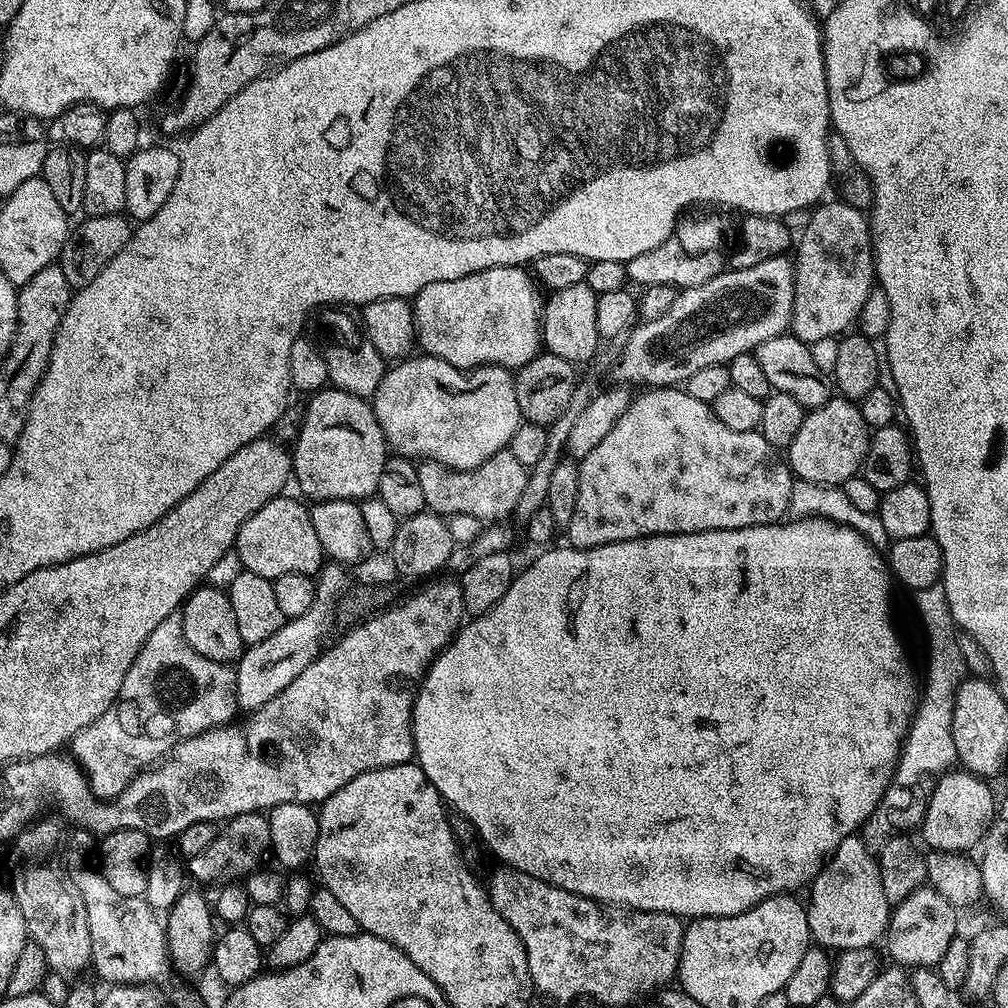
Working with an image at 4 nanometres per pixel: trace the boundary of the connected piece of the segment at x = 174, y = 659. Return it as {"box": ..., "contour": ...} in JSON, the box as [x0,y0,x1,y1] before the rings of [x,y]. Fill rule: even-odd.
{"box":[70,611,238,800],"contour":[[[174,611],[170,618],[158,622],[154,634],[146,638],[138,658],[134,658],[134,666],[126,670],[122,690],[108,707],[106,714],[74,734],[70,752],[88,777],[92,793],[99,800],[114,800],[138,773],[167,757],[181,740],[189,740],[191,736],[197,736],[211,728],[227,725],[235,717],[232,716],[235,712],[238,712],[235,671],[227,664],[202,658],[195,652],[184,637],[181,613]]]}

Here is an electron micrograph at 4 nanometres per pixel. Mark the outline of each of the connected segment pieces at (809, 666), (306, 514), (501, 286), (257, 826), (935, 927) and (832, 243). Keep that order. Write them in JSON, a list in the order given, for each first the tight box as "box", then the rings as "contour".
[{"box":[412,516,918,918],"contour":[[[821,516],[792,518],[787,522],[759,524],[749,528],[727,528],[677,536],[643,536],[637,540],[623,540],[597,548],[563,547],[542,553],[521,576],[520,573],[513,575],[512,584],[506,594],[502,594],[502,598],[490,611],[471,617],[453,636],[452,643],[437,656],[424,676],[424,683],[416,694],[416,705],[412,711],[412,737],[416,743],[414,760],[420,765],[428,781],[438,790],[445,805],[460,812],[477,827],[477,834],[485,849],[493,857],[496,855],[501,865],[522,870],[522,874],[530,874],[562,890],[570,890],[570,894],[585,896],[609,906],[665,912],[681,918],[733,916],[758,906],[771,896],[792,894],[797,891],[795,888],[800,888],[803,884],[804,887],[811,885],[820,869],[834,854],[834,850],[838,850],[838,846],[848,836],[857,835],[863,829],[864,823],[871,818],[872,811],[879,806],[880,799],[884,797],[884,791],[896,772],[896,765],[900,763],[900,750],[918,707],[918,676],[916,680],[916,672],[908,661],[908,652],[896,633],[895,622],[892,621],[894,581],[881,549],[874,547],[862,534],[858,534],[858,530],[845,524],[836,524]]]},{"box":[234,494,326,581],"contour":[[[281,494],[266,502],[262,510],[250,514],[236,535],[234,551],[247,571],[274,581],[282,574],[306,574],[315,577],[326,557],[314,534],[314,522],[307,503],[299,504],[288,494]]]},{"box":[412,266,542,370],"contour":[[[520,266],[487,268],[462,278],[454,278],[450,282],[430,282],[430,286],[423,288],[414,297],[412,304],[417,345],[427,355],[465,370],[485,364],[496,364],[509,370],[526,366],[526,362],[533,360],[542,351],[542,295],[533,273],[524,271],[528,270]]]},{"box":[186,812,271,886],"contour":[[[247,812],[233,816],[217,831],[214,842],[202,854],[187,857],[186,872],[200,884],[220,886],[225,882],[239,881],[261,867],[260,859],[271,849],[270,826],[264,812]]]},{"box":[888,886,958,970],"contour":[[[927,886],[914,890],[910,898],[895,905],[888,917],[888,956],[893,965],[905,970],[917,968],[935,969],[942,962],[942,954],[950,947],[950,942],[958,934],[956,928],[958,910],[942,894]]]},{"box":[790,203,876,346],"contour":[[[821,203],[811,213],[813,216],[804,233],[801,236],[799,233],[794,244],[794,304],[790,332],[809,346],[822,338],[847,333],[851,329],[848,327],[859,321],[862,302],[872,293],[876,279],[869,217],[854,206],[835,203]]]}]

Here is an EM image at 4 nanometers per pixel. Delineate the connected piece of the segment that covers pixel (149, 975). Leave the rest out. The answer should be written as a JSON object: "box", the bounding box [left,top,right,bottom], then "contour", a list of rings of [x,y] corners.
{"box":[62,827,174,986],"contour":[[[73,827],[72,833],[67,833],[66,843],[62,848],[62,863],[70,882],[78,890],[82,898],[82,906],[86,906],[86,922],[90,926],[90,950],[92,951],[91,967],[105,980],[105,985],[138,984],[141,986],[157,986],[164,984],[174,976],[174,965],[170,959],[170,945],[166,935],[165,925],[158,917],[157,909],[144,901],[143,896],[127,896],[118,894],[118,890],[110,887],[110,882],[94,866],[94,853],[98,848],[97,837],[84,828]]]}

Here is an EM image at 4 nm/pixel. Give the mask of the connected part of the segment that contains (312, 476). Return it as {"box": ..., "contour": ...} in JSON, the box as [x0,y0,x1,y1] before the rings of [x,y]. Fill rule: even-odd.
{"box":[290,386,390,502],"contour":[[[325,386],[308,400],[306,420],[302,430],[294,441],[290,452],[294,480],[309,496],[312,502],[321,500],[361,501],[377,495],[376,487],[382,478],[384,463],[388,461],[390,449],[382,434],[382,426],[374,414],[371,403],[363,396],[343,392],[335,386]]]}

